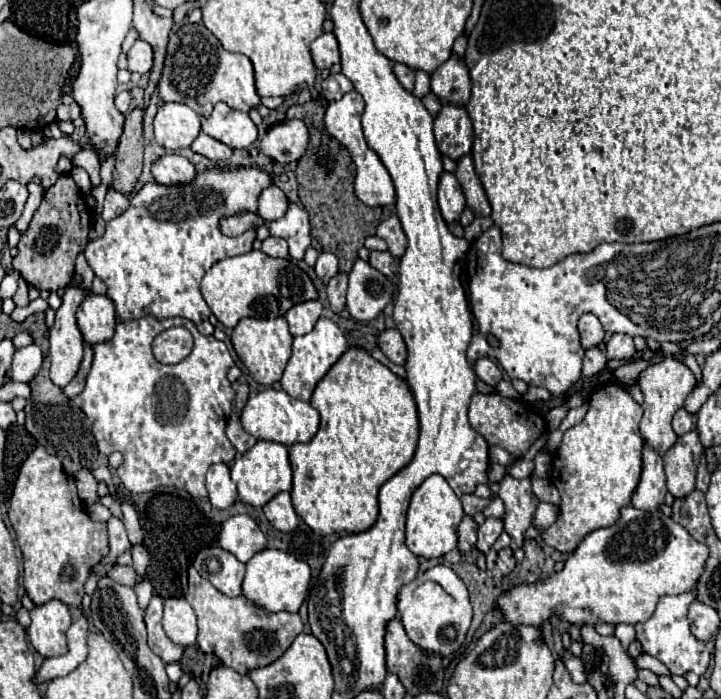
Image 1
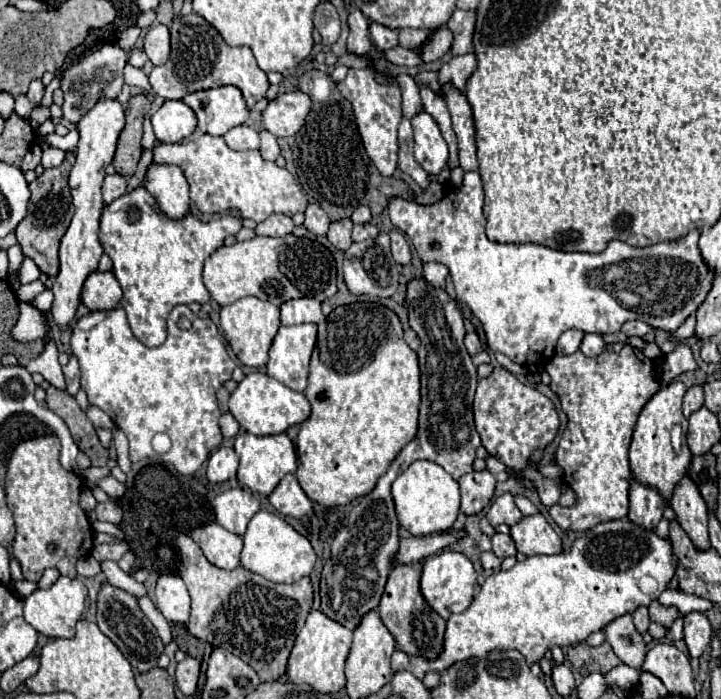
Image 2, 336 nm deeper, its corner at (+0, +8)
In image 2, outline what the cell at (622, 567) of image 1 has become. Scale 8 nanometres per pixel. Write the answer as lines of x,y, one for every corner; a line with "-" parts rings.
627,517
599,523
597,527
589,529
583,537
579,537
573,543
569,553
533,555
517,563
509,571
499,571
499,573
489,575
485,583
481,585
479,593
475,595
473,603
469,605
469,609
449,617
443,653
439,655
439,659
429,663
421,657
413,657
413,655
405,655
403,651
395,651
391,657
391,669
393,673
409,671
415,677
423,679
423,675
429,669
445,671
449,665
457,661
465,661
469,657
483,659
493,649
501,649
501,651
515,649
529,663
537,663
543,659
543,653
547,649
583,643
593,631
605,629
613,619
625,613
633,613
641,605
647,607
669,585
669,581
675,575
675,569
677,569
677,559
673,555
671,541
659,537
653,529
647,531
645,527
633,523

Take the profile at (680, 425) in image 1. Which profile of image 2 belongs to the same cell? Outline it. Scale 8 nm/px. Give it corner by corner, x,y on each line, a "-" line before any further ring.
693,385
687,389
685,397
683,397
683,415
689,417
693,411
703,407
703,387
701,385

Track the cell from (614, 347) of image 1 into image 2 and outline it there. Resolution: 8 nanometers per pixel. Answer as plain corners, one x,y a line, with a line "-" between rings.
627,321
621,331
627,335
627,337
643,337
647,333
651,333
653,329
647,325
647,323
641,323
641,321

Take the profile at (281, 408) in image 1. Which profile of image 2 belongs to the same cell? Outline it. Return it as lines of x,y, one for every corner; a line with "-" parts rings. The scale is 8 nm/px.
253,371
253,373
245,375
245,379
231,393
229,411
233,413
233,417
239,421
239,425
247,433
277,435
277,433
285,433
289,427
293,427
297,423
303,423
311,415
311,405
309,405
305,393
285,387
283,383
269,377
267,373

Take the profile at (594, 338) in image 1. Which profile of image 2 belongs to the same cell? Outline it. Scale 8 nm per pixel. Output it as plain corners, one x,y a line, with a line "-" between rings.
569,329
569,331
565,331
565,333
559,337
559,341
557,341
555,353
557,353
557,355
571,355
571,353
575,353
575,351
579,349
579,345
581,345
583,335
585,335
585,333
579,331
579,329

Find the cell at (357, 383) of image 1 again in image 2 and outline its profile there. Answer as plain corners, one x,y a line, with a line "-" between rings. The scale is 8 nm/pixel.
353,303
333,309
333,313
323,323
319,323
305,397
309,399
313,413
299,425
295,439
299,457
295,477
301,489
313,503
323,507
347,505
357,497
365,497
375,487
377,479
389,469
397,453
417,435
417,353
411,351
403,341
403,329
397,315
379,303

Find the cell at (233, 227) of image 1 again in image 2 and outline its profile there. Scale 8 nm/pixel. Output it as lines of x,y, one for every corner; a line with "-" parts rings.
201,135
199,139
189,139
183,143
173,143
173,145
157,145
155,163
169,163
169,165
179,165
189,181
191,187
191,201
197,205
201,213
221,213
225,209
239,209
241,217
253,219
257,223
265,221
273,213
281,213
287,217
293,217
295,213
303,213
307,209
307,197
301,193
297,181
287,169
277,167
275,163
265,161
259,151
233,151
225,145
223,137
211,137
211,135

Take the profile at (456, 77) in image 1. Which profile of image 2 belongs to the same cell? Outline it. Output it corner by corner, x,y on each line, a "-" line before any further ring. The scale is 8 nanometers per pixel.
457,9
447,27
451,29
453,33
453,45
451,45
451,55
457,57
457,55
467,55
473,51
473,45
471,45
471,39
473,39
473,27
475,27
475,11
461,11

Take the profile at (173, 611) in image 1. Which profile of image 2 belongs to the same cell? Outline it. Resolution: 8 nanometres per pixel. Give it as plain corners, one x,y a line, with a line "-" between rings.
161,575
155,589
155,607
169,623
187,623
191,599
187,587
177,575

